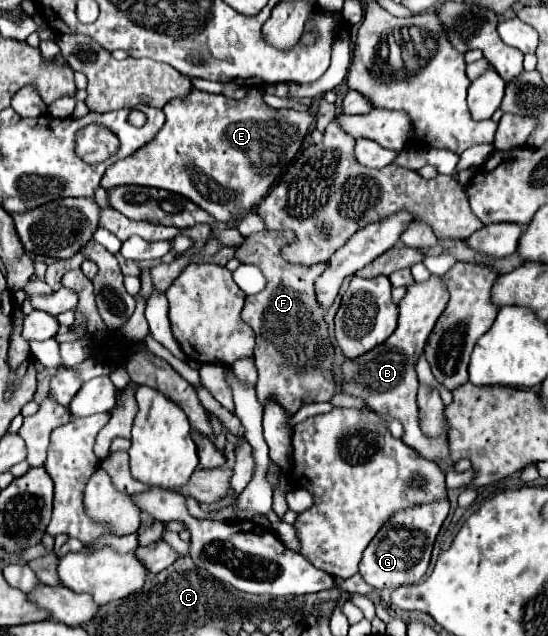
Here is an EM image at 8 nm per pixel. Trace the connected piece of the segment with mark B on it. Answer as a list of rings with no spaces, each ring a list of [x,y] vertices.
[[[430,275],[428,281],[424,283],[412,283],[404,295],[404,299],[398,303],[398,327],[396,331],[376,349],[372,349],[370,353],[346,361],[342,365],[342,373],[344,373],[344,387],[342,393],[352,395],[352,397],[362,397],[366,399],[368,407],[374,409],[376,413],[386,413],[392,415],[396,419],[402,421],[404,425],[404,435],[402,441],[416,449],[422,457],[436,461],[438,457],[446,459],[446,463],[450,465],[450,471],[446,475],[446,487],[448,489],[456,489],[456,487],[466,487],[474,473],[466,471],[466,473],[454,473],[454,465],[448,457],[448,439],[428,439],[422,431],[420,431],[420,423],[418,423],[418,405],[416,405],[416,393],[418,393],[418,375],[416,375],[416,363],[418,357],[422,355],[422,349],[426,345],[426,339],[436,323],[436,319],[442,315],[446,303],[448,303],[448,291],[446,285],[442,283],[442,277],[438,275]]]

